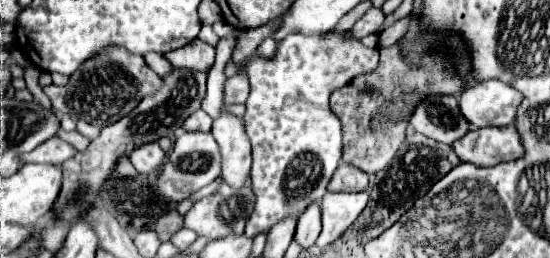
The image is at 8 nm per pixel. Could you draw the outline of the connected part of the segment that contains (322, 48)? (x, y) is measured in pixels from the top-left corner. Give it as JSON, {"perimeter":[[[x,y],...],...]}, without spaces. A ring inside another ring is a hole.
{"perimeter":[[[328,32],[320,36],[288,36],[276,44],[276,54],[272,58],[264,58],[258,54],[250,54],[246,64],[240,68],[246,70],[250,78],[252,92],[246,102],[246,130],[252,142],[252,188],[256,194],[254,212],[246,222],[246,234],[256,236],[258,232],[270,230],[278,220],[294,214],[300,216],[302,210],[320,200],[328,192],[328,182],[338,168],[342,158],[342,122],[330,110],[328,98],[334,88],[348,84],[354,76],[372,72],[378,66],[378,50],[368,48],[362,40],[352,38],[350,32]]]}

